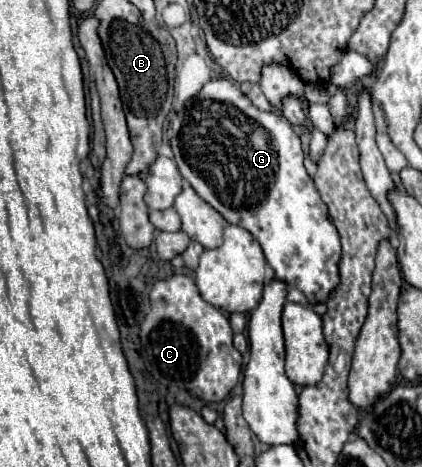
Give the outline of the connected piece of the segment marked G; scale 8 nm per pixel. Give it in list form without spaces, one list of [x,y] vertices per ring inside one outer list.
[[[211,79],[199,95],[171,119],[169,141],[175,153],[177,167],[185,181],[231,225],[247,229],[261,245],[267,263],[273,269],[273,279],[297,287],[309,305],[325,303],[339,285],[341,243],[337,227],[333,225],[327,205],[307,175],[303,147],[293,125],[281,113],[259,111],[229,79]]]

